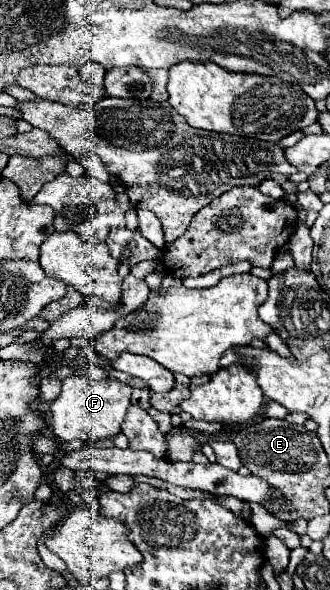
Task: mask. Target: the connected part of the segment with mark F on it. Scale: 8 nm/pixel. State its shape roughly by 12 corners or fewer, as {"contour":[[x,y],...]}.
{"contour":[[88,364],[62,381],[48,425],[60,441],[120,433],[130,385]]}

